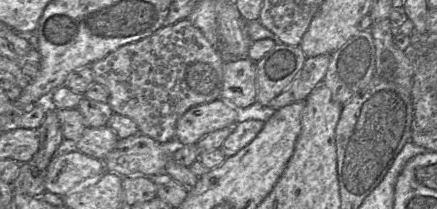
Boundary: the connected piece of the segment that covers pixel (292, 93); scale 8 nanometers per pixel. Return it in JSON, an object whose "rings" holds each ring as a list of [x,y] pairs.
{"rings":[[[319,55],[306,59],[302,69],[288,88],[269,102],[268,106],[275,110],[286,105],[305,101],[311,91],[323,82],[331,55]]]}

